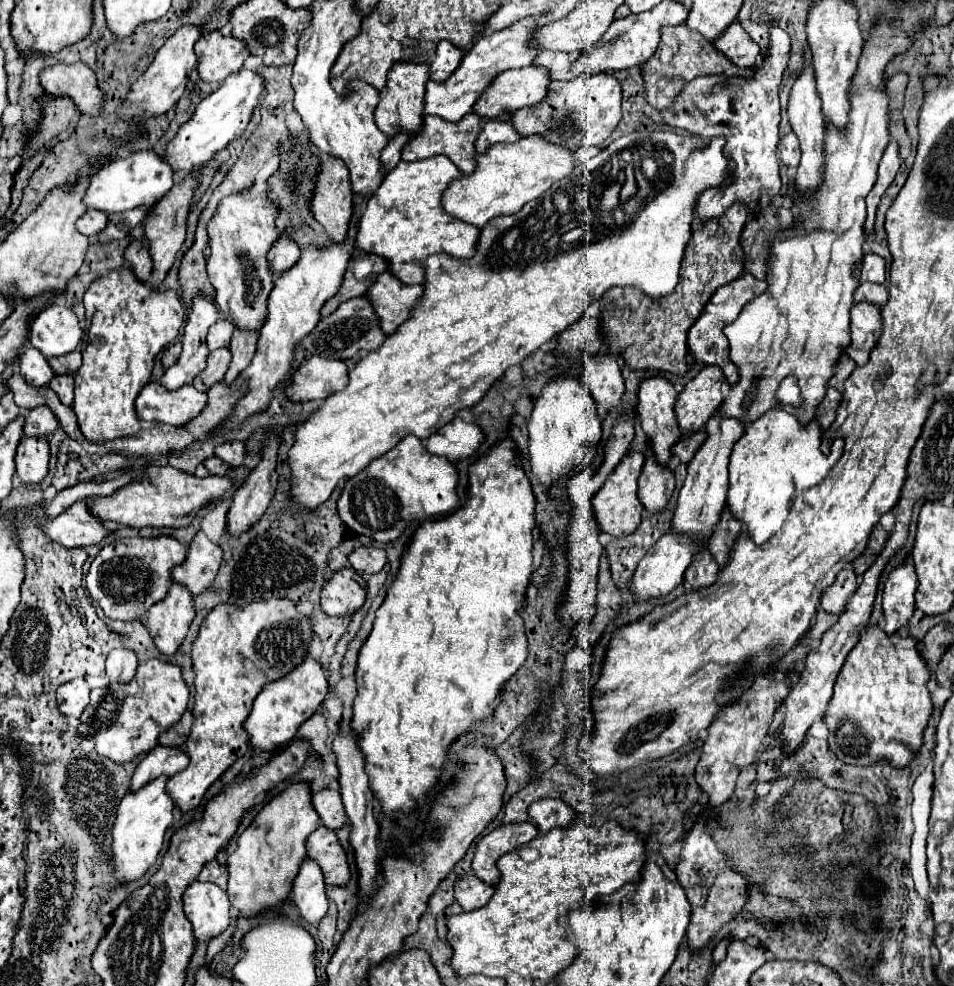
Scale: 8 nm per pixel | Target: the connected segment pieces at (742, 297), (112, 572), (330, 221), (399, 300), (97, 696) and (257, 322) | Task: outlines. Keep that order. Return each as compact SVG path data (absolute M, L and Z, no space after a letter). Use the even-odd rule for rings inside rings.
M748 272L744 276L740 276L738 280L718 288L712 296L712 300L706 304L706 308L702 310L700 318L694 322L694 326L690 328L690 334L688 334L688 350L690 354L700 360L700 362L706 362L706 364L716 364L724 370L724 376L730 384L736 384L740 380L740 372L738 372L738 366L730 360L730 346L724 344L724 326L732 324L738 314L742 312L742 308L754 300L756 296L764 294L766 292L766 280L756 280L754 276L750 276Z
M124 538L118 544L104 546L94 558L84 578L90 598L110 620L144 620L150 606L164 600L172 586L172 568L186 560L186 546L174 538Z
M330 158L322 162L322 172L318 176L318 188L310 210L336 244L346 240L352 216L352 190L348 168L342 160Z
M384 272L378 276L374 288L370 288L366 296L372 300L382 320L382 330L390 336L406 320L410 320L410 314L422 300L422 294L424 288L420 284L404 284L394 274Z
M148 660L138 666L138 672L130 682L114 682L90 692L90 704L80 716L78 734L82 738L94 738L98 756L108 758L114 764L126 764L158 744L160 732L174 726L186 712L188 698L188 686L184 684L178 666Z
M246 190L238 196L224 198L218 206L218 212L208 224L208 278L216 290L216 304L222 312L222 318L232 322L238 330L256 332L258 328L262 328L268 316L268 294L274 286L274 278L290 270L300 258L298 246L286 234L282 234L280 240L276 240L276 216L278 210L266 192L254 194L252 190ZM270 272L274 278L270 276Z

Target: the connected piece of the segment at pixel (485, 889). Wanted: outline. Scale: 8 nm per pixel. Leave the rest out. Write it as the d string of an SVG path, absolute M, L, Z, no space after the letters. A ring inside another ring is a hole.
M474 874L462 876L456 884L456 900L464 908L464 912L472 912L486 906L492 896L494 888L478 880Z

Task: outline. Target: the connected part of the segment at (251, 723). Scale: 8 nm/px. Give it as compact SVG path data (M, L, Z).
M306 656L306 664L300 664L296 672L290 676L284 676L282 680L276 680L274 684L268 684L266 690L262 690L256 700L254 708L244 722L244 730L248 734L248 744L256 752L272 752L284 742L290 742L298 728L320 708L328 694L328 680L318 662L314 662L310 656Z

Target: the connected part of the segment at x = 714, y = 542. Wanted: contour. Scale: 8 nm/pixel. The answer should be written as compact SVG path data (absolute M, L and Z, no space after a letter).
M724 506L722 514L720 514L720 520L712 532L712 536L708 538L708 546L710 546L710 552L714 552L720 568L726 564L728 560L728 554L732 550L732 544L734 544L734 538L738 536L738 532L742 530L742 520L738 520L728 506Z

